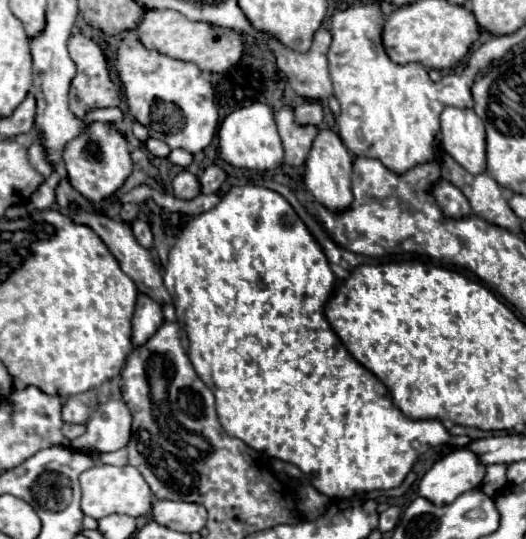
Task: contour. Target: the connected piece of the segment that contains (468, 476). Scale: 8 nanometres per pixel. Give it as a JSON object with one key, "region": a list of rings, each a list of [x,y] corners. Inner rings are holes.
{"region":[[[457,447],[425,473],[419,483],[419,495],[435,505],[453,503],[461,493],[479,487],[485,471],[487,467],[471,449]]]}

